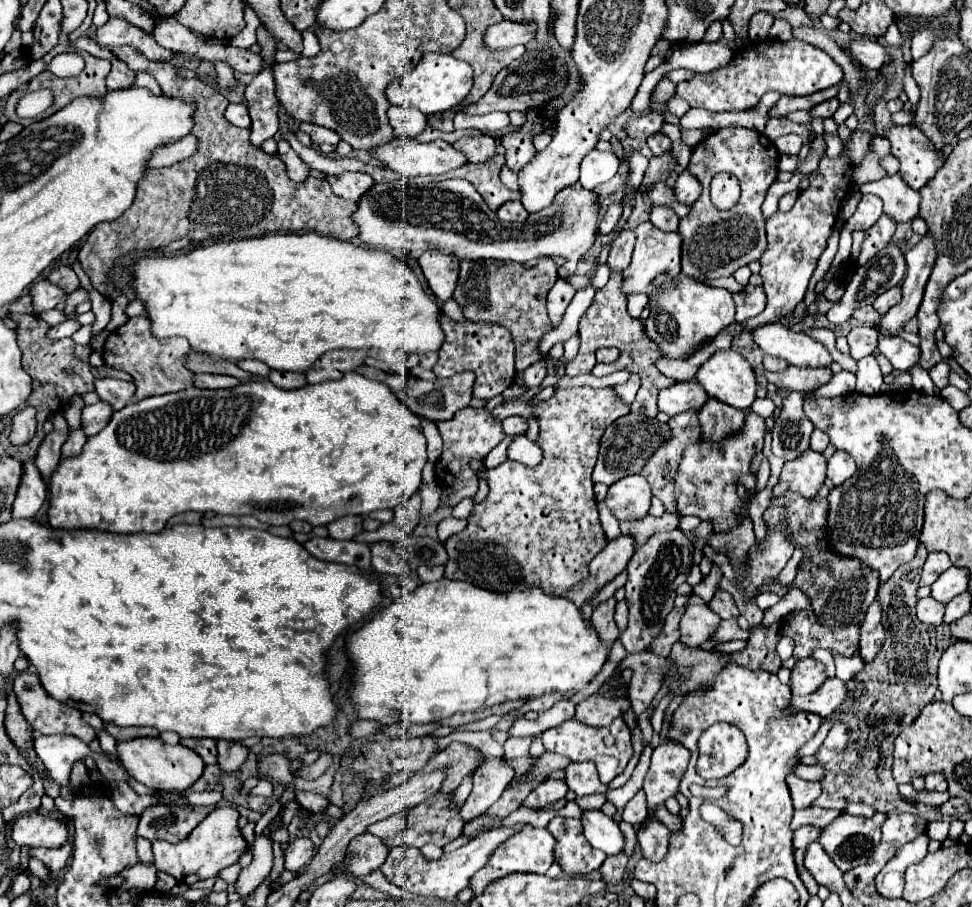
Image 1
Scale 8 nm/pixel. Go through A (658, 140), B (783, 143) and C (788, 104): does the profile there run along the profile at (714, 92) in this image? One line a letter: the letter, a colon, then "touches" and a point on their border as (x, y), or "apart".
A: apart
B: apart
C: touches (811, 93)

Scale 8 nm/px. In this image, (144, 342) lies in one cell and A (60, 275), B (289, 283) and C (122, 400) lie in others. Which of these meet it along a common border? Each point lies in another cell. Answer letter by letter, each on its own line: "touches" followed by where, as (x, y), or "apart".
A: apart
B: touches (167, 337)
C: touches (134, 390)

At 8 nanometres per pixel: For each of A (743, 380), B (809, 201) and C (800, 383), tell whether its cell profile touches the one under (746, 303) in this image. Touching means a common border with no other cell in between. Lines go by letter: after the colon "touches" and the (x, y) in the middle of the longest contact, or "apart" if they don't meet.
A: apart
B: touches (762, 310)
C: apart

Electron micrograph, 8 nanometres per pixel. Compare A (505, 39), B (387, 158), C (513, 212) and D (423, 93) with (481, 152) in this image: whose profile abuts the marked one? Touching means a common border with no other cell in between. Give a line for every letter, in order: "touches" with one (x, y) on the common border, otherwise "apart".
A: apart
B: touches (461, 151)
C: apart
D: apart

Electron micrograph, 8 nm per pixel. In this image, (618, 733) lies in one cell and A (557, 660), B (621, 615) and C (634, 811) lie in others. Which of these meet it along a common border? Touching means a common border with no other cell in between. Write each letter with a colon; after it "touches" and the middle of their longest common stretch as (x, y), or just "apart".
A: apart
B: apart
C: apart

